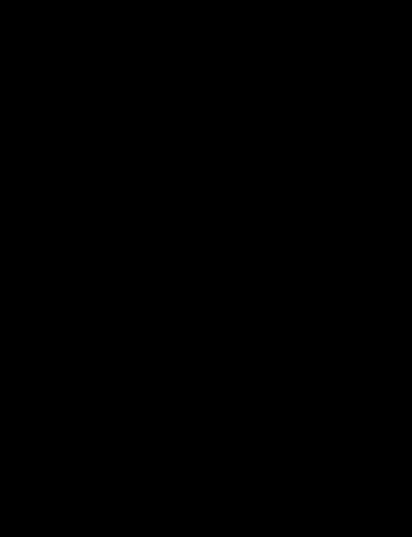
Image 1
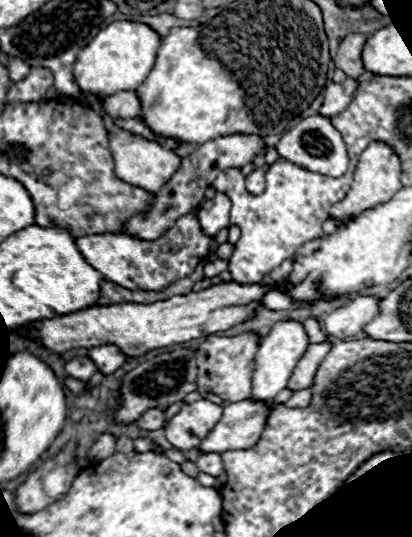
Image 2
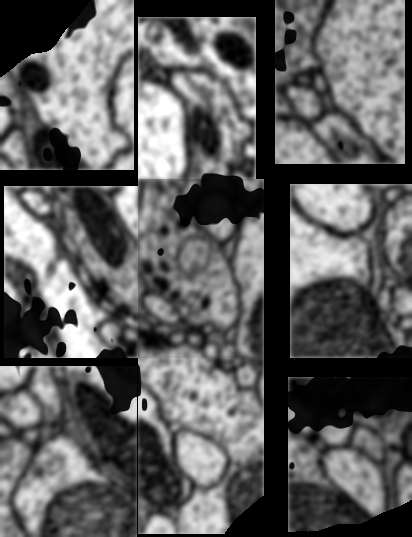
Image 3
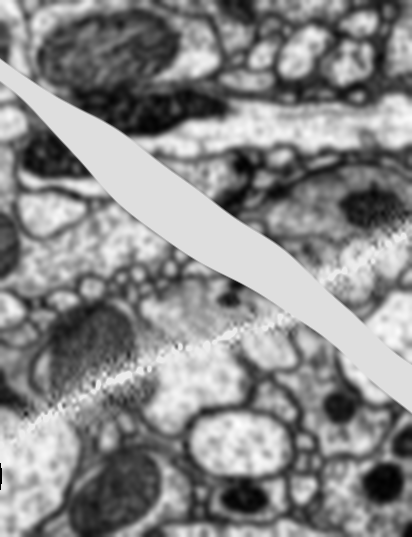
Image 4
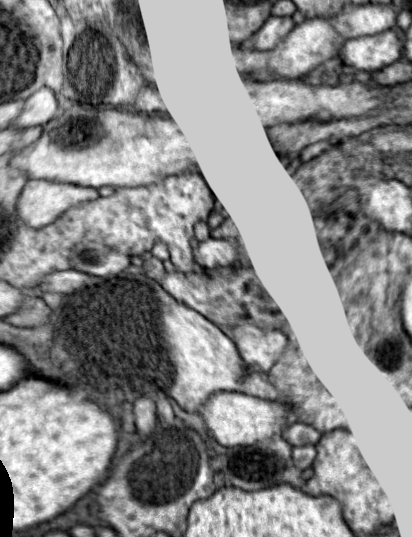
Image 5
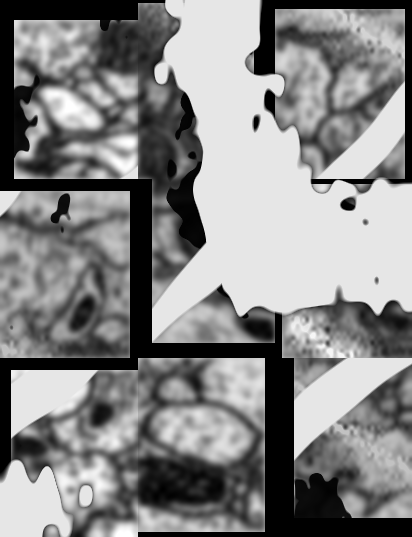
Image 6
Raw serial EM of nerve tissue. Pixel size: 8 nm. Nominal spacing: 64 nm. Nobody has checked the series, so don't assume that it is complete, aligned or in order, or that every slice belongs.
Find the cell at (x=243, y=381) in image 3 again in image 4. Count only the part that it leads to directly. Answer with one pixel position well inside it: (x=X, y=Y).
(x=93, y=289)

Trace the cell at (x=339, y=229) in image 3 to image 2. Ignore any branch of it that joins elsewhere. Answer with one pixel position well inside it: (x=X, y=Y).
(x=119, y=55)

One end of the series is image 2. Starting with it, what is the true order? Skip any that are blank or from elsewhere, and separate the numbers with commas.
2, 6, 5, 4, 3

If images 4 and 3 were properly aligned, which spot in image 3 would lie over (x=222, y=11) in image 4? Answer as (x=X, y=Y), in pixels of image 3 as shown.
(x=4, y=486)

